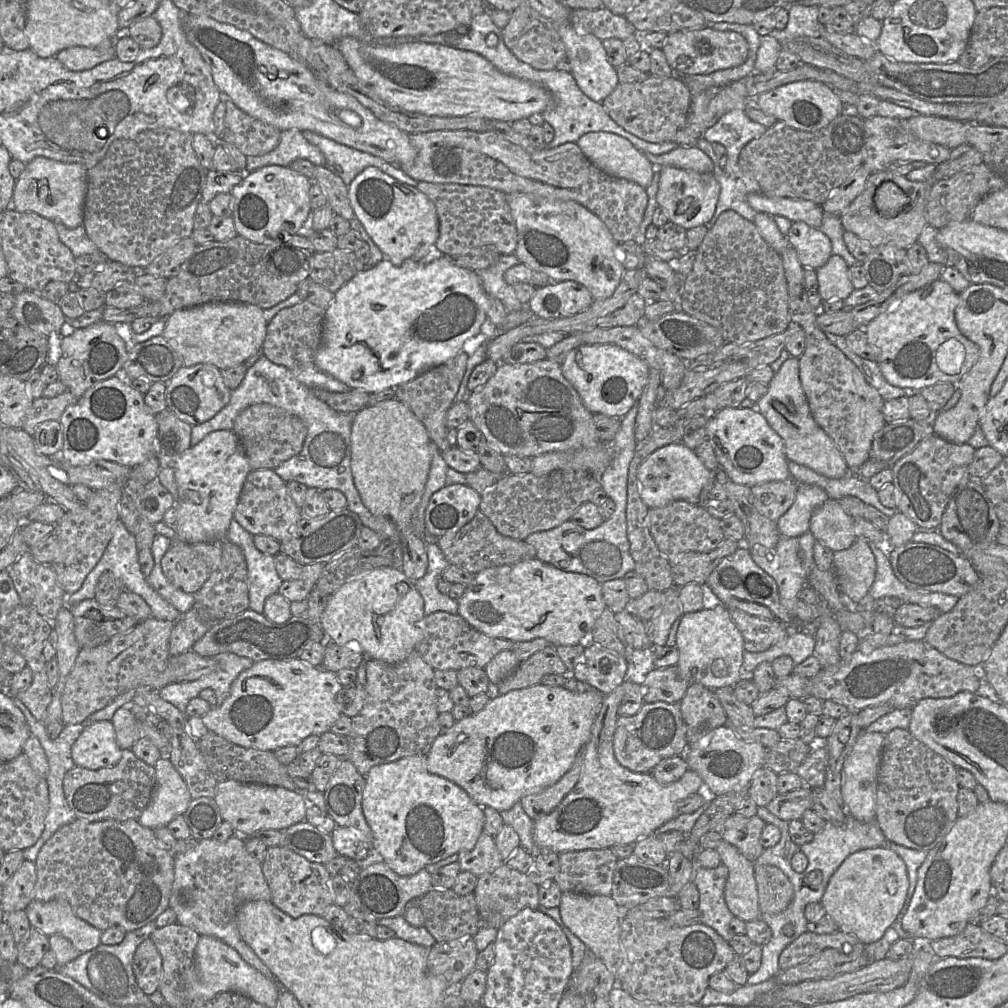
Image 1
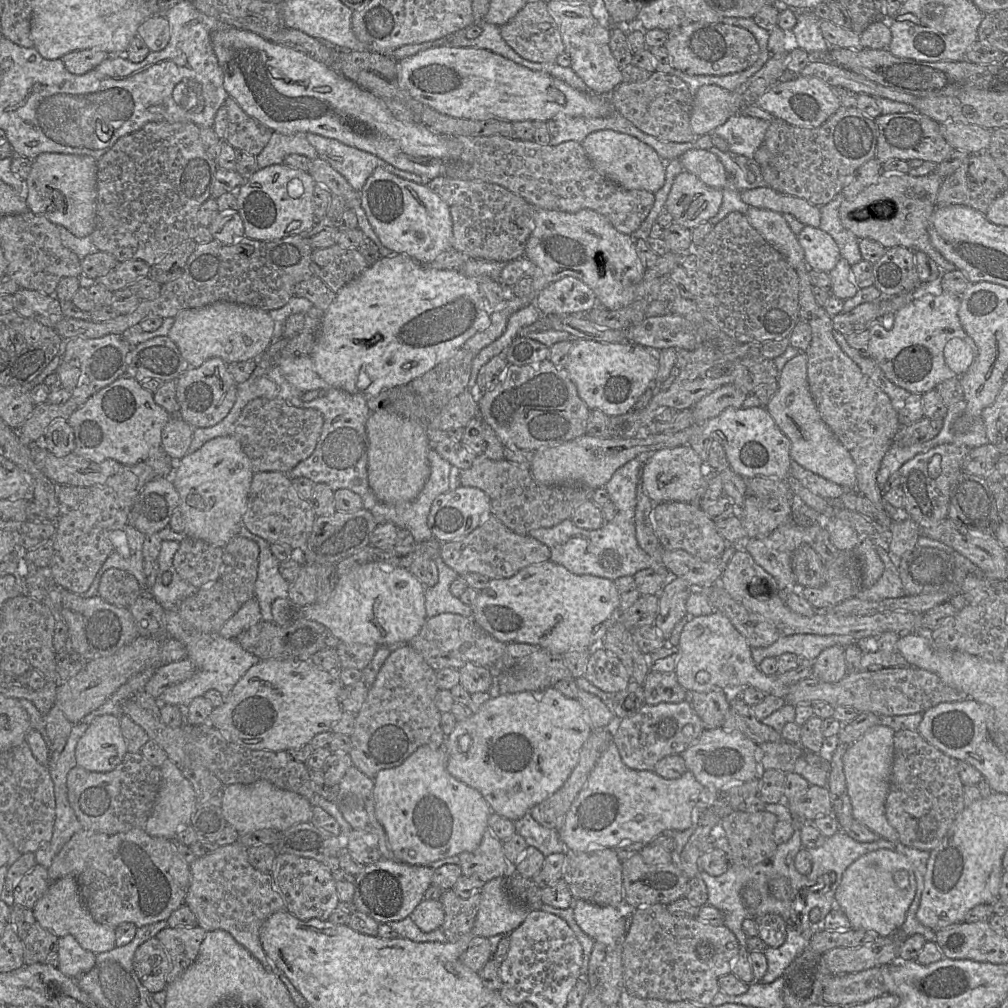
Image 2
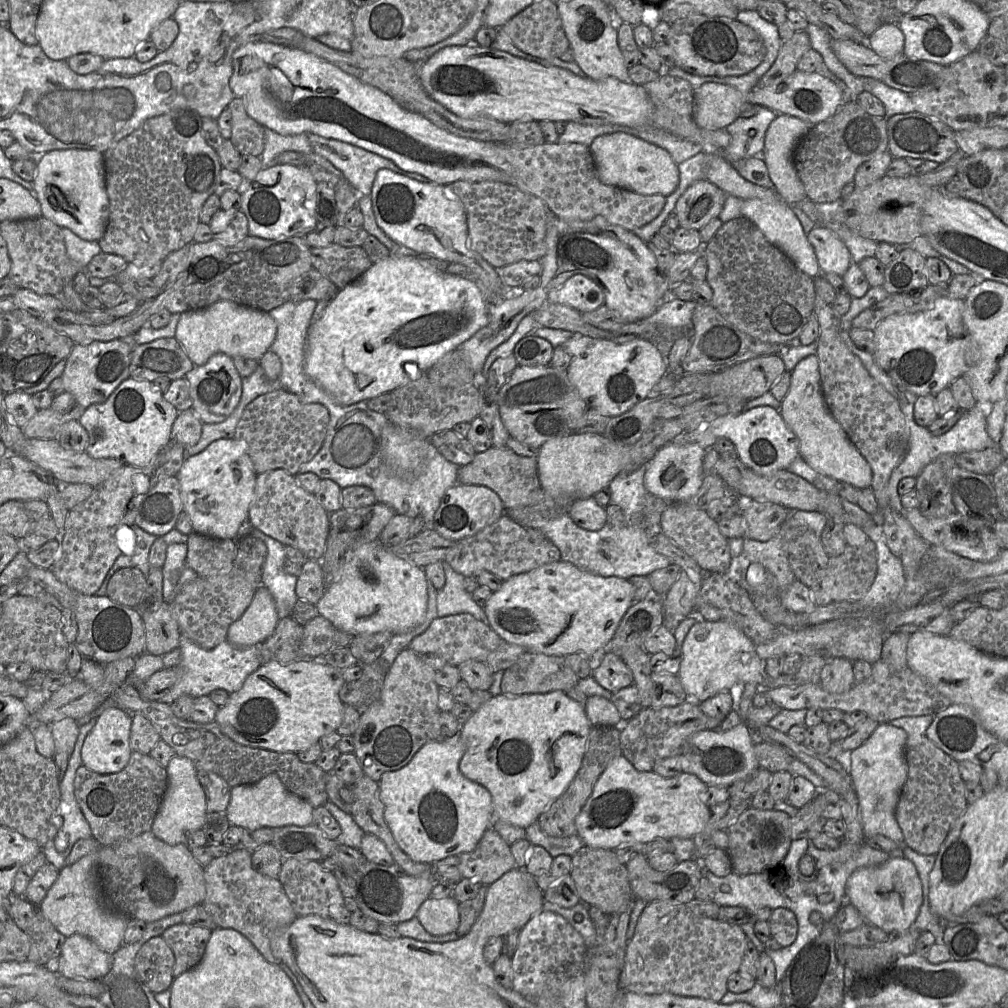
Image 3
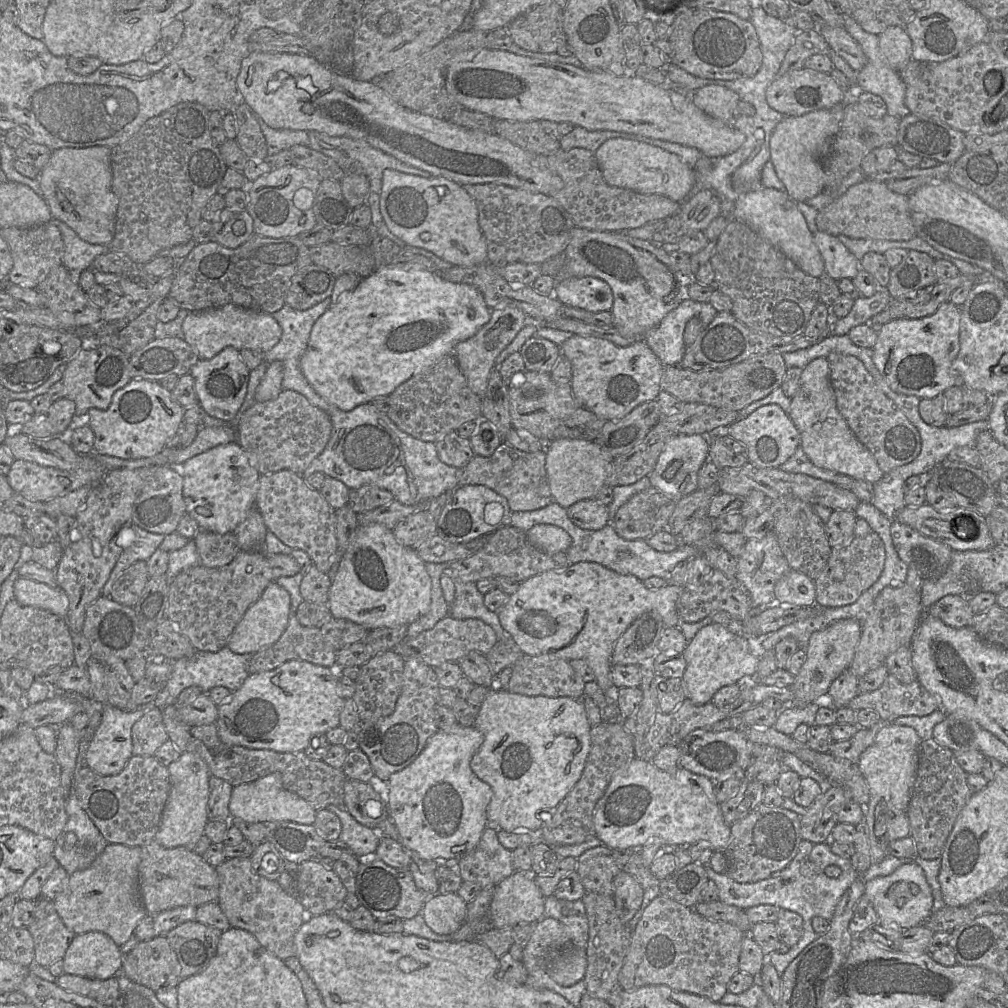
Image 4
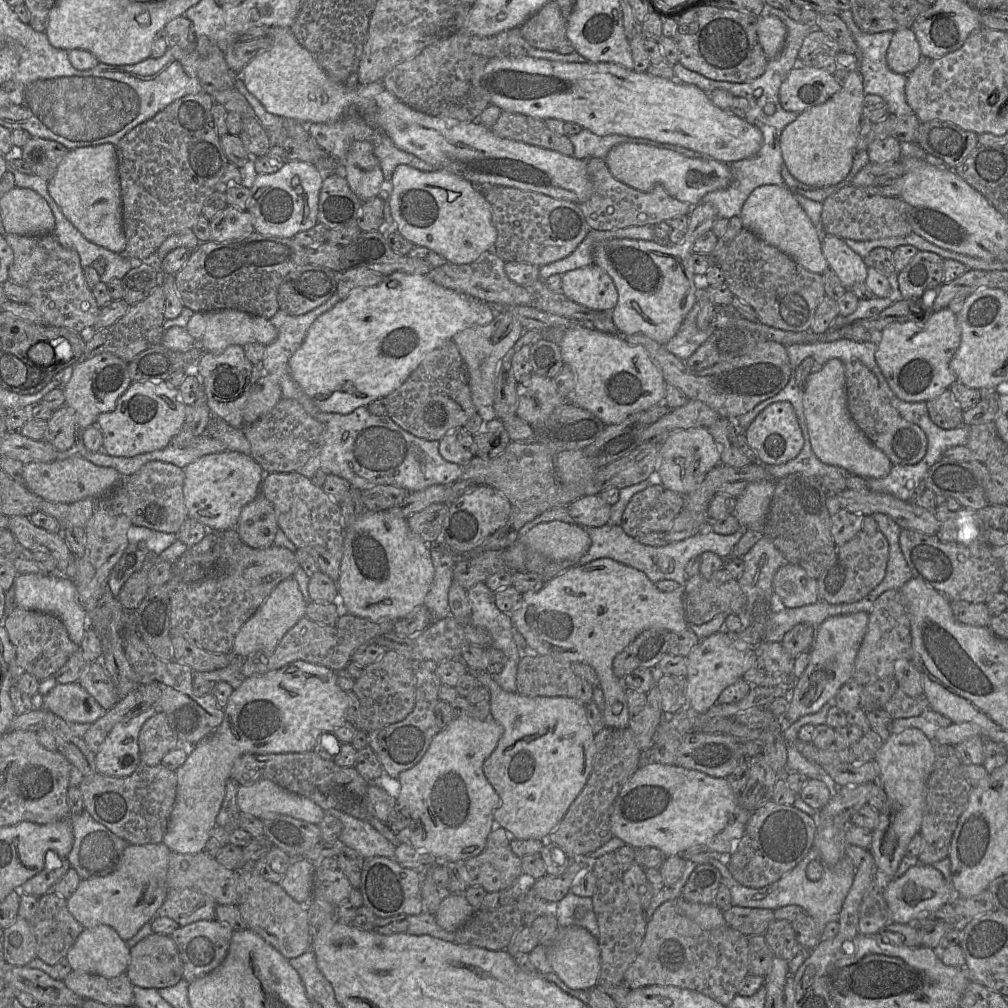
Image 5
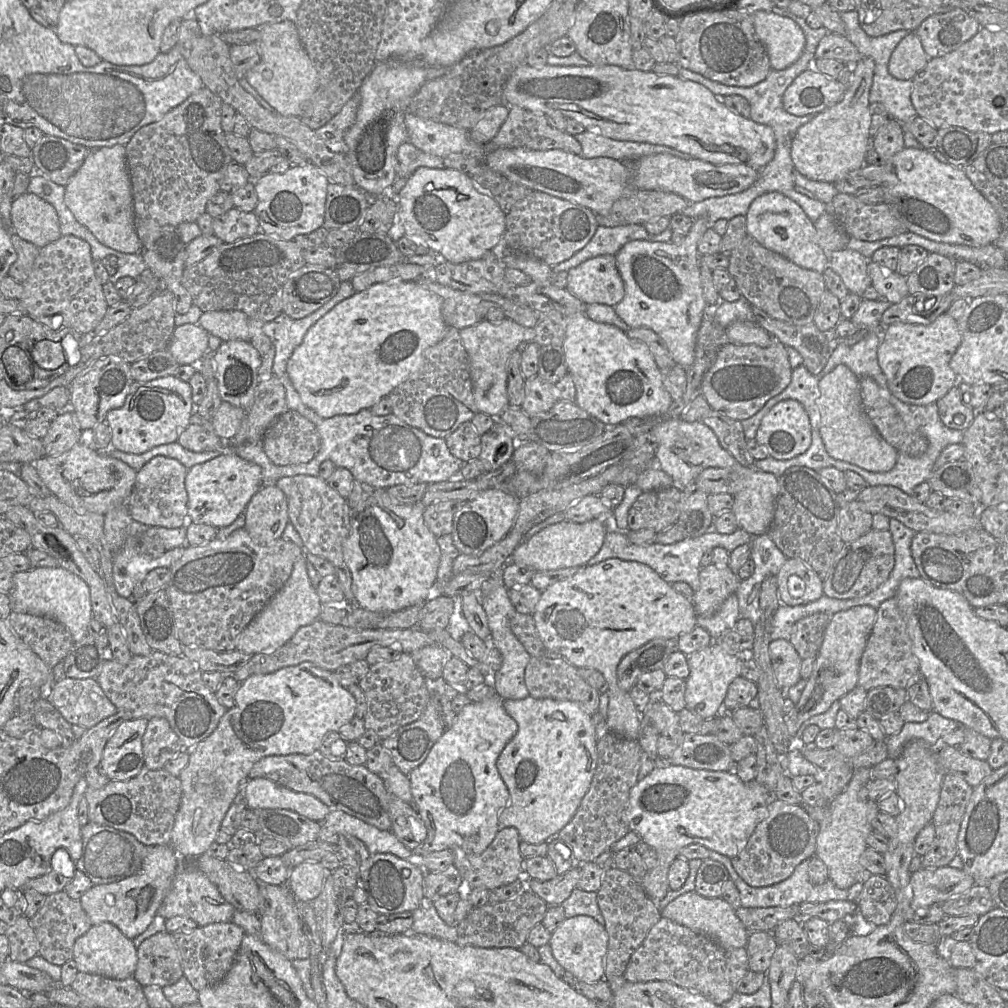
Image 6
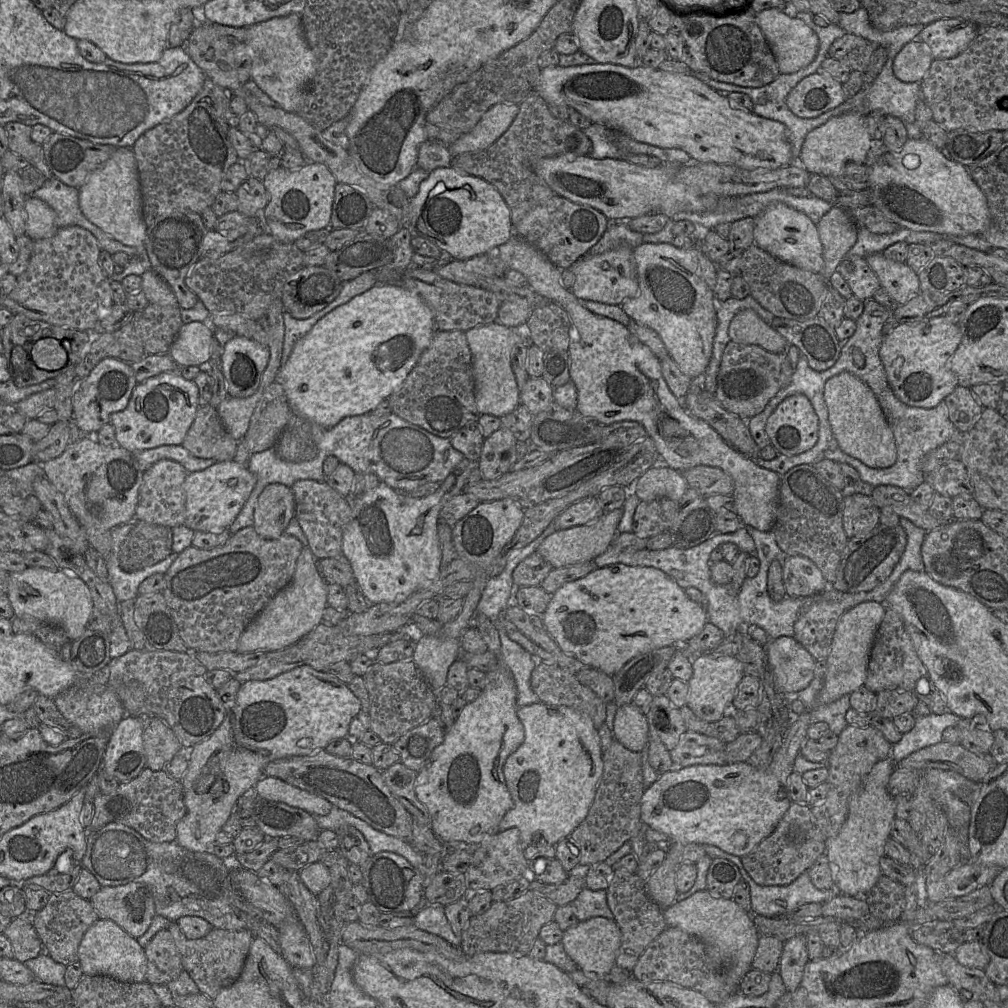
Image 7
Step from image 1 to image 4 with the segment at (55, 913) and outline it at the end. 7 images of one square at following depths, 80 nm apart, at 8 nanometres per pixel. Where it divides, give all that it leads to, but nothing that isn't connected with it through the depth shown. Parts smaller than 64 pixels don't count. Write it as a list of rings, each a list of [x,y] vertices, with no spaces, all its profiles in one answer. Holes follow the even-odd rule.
[[[108,844],[90,867],[69,876],[65,889],[53,900],[65,926],[76,935],[102,932],[121,947],[132,936],[138,923],[148,914],[139,896],[141,847]]]

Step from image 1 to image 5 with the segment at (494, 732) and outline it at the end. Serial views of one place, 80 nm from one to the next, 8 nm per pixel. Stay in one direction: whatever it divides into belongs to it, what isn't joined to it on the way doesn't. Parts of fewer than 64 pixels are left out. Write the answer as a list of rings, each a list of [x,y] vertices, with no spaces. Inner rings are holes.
[[[469,670],[490,691],[490,717],[503,727],[503,734],[492,754],[483,763],[483,772],[497,792],[500,803],[494,821],[515,839],[541,840],[558,826],[573,801],[583,790],[593,767],[594,732],[584,705],[568,697],[527,697],[504,691],[488,671]]]

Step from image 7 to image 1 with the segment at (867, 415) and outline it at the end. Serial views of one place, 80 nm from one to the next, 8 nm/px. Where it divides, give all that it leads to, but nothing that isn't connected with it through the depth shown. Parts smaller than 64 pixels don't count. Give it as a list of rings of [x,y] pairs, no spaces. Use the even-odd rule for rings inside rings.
[[[789,357],[768,383],[768,391],[755,402],[769,425],[784,442],[788,460],[805,465],[830,478],[841,478],[849,467],[832,438],[814,420],[799,378],[799,358]]]

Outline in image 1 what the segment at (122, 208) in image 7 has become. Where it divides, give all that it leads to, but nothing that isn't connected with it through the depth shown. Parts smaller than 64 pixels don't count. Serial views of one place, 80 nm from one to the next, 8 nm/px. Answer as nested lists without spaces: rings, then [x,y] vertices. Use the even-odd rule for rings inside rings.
[[[38,156],[26,164],[16,180],[11,206],[18,212],[34,212],[73,229],[83,224],[88,169],[80,163],[63,163]]]

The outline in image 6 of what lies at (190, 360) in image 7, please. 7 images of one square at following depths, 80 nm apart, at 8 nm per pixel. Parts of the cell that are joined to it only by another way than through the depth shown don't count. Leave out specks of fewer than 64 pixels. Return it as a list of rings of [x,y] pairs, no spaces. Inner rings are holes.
[[[198,324],[176,326],[167,350],[179,365],[195,364],[209,350],[209,333]]]

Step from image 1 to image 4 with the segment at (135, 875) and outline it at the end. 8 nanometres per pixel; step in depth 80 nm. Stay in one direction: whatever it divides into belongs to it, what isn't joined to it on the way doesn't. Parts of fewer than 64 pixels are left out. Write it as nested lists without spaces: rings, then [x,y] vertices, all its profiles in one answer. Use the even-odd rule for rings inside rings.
[[[155,839],[142,848],[139,864],[139,896],[143,907],[150,916],[180,906],[195,906],[216,902],[219,896],[219,878],[215,867],[209,865],[201,855],[186,847],[165,848]]]

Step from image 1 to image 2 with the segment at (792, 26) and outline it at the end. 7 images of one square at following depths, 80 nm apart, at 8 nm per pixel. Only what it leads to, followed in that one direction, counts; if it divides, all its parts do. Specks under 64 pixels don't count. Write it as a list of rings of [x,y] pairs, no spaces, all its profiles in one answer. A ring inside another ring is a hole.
[[[796,10],[797,23],[792,29],[798,48],[810,53],[814,59],[830,59],[831,46],[820,29],[820,19],[813,10]]]

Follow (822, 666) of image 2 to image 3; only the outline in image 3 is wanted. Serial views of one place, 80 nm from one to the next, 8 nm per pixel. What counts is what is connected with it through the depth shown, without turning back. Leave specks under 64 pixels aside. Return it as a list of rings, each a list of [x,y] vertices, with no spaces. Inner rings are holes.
[[[832,658],[821,671],[820,685],[830,693],[848,692],[855,684],[853,662],[847,658]]]

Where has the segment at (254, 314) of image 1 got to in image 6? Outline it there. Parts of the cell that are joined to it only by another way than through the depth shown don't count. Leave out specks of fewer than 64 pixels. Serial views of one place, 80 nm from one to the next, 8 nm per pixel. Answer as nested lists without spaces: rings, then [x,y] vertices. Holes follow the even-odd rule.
[[[241,311],[203,312],[198,321],[198,325],[223,342],[250,341],[253,337],[264,333],[265,323],[251,318]]]

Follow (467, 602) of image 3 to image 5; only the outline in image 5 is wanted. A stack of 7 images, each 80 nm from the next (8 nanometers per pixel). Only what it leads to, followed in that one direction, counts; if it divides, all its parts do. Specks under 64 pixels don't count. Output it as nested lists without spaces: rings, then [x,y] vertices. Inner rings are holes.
[[[477,583],[467,590],[472,607],[470,624],[486,629],[492,637],[492,646],[501,650],[507,661],[501,672],[493,675],[495,682],[507,692],[516,692],[516,675],[523,651],[513,636],[513,622],[510,614],[499,610],[495,604],[495,593],[485,583]]]

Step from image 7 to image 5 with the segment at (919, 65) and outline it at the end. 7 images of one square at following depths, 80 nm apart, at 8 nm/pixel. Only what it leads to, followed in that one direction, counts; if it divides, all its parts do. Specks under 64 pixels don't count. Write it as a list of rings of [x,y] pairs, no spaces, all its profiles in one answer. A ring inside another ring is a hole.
[[[912,29],[894,31],[886,59],[890,70],[903,75],[909,75],[920,64],[920,46]]]

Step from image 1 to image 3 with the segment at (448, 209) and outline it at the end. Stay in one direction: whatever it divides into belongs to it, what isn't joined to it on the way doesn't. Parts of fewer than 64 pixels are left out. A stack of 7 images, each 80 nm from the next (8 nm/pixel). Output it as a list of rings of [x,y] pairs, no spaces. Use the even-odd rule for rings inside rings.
[[[459,180],[445,187],[464,206],[470,247],[493,268],[521,260],[539,261],[544,256],[547,225],[556,216],[542,199],[513,185],[494,181]]]

